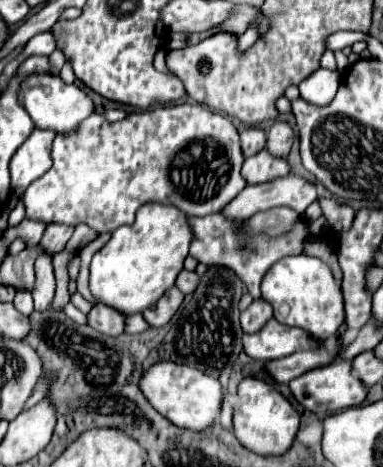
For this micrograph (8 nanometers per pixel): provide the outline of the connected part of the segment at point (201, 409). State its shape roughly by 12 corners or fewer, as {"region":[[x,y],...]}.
{"region":[[161,361],[141,391],[163,417],[197,433],[215,423],[217,379]]}

